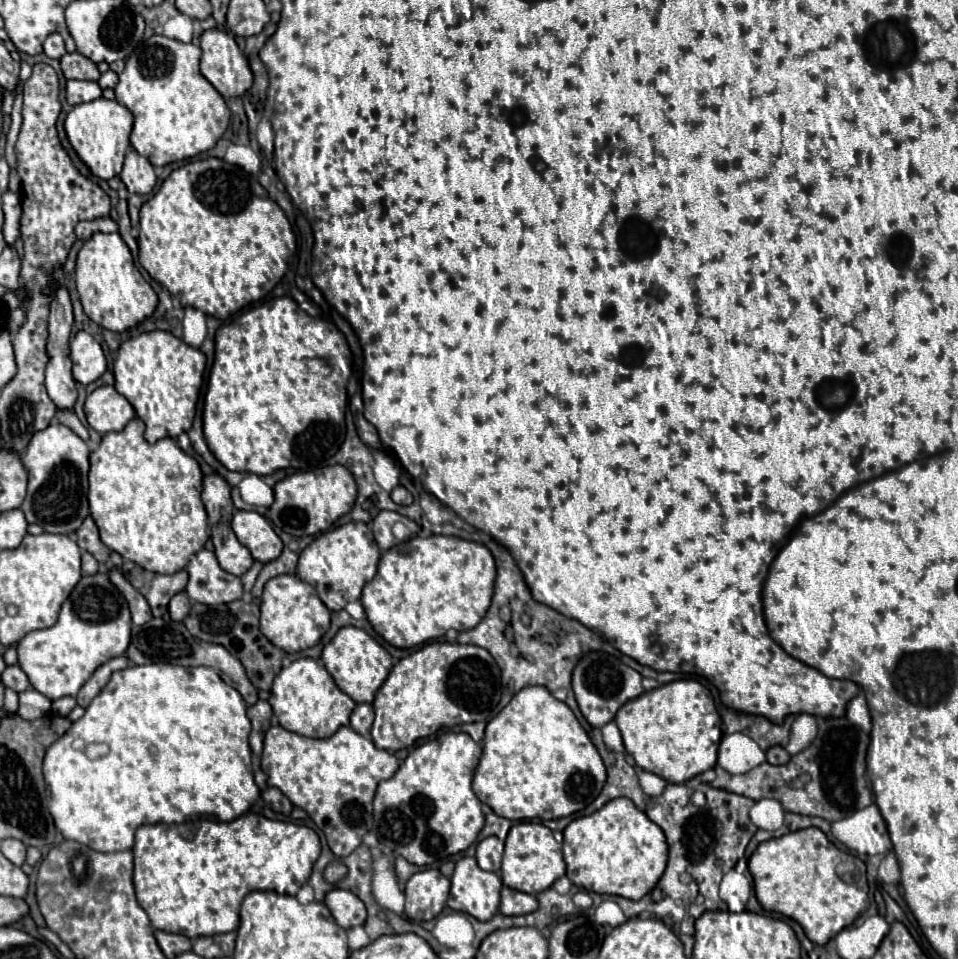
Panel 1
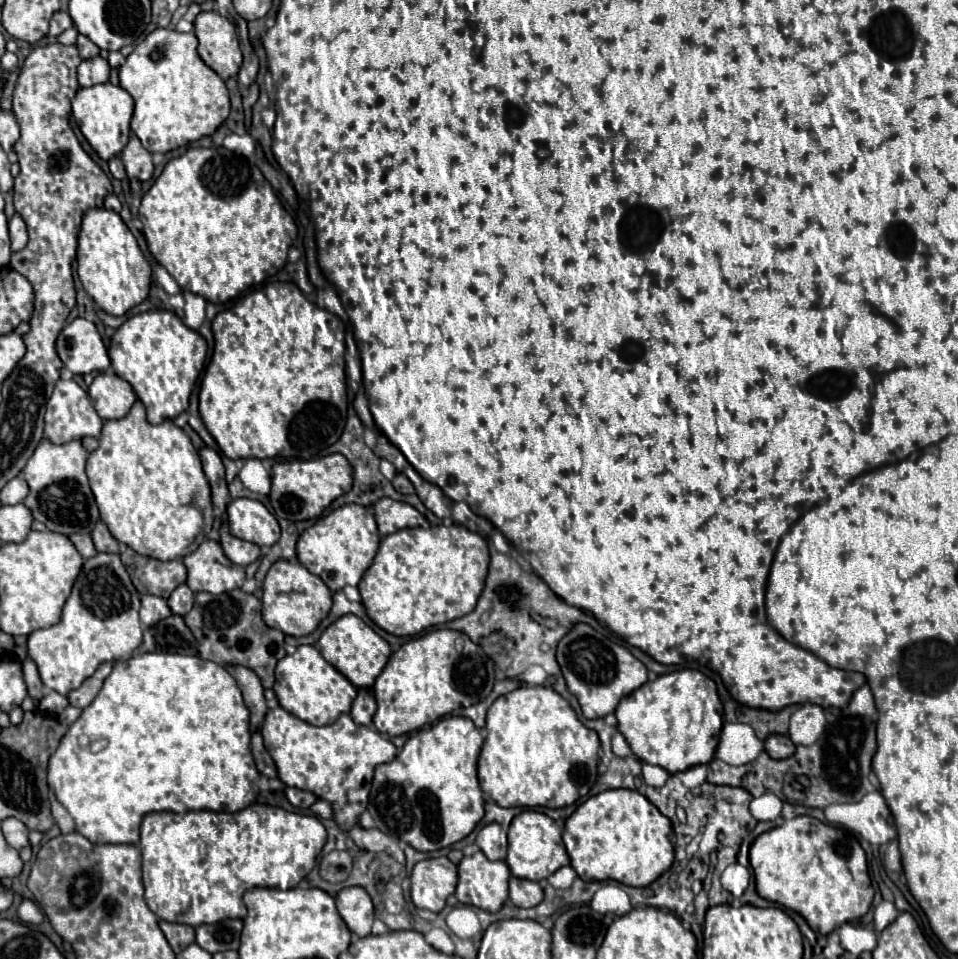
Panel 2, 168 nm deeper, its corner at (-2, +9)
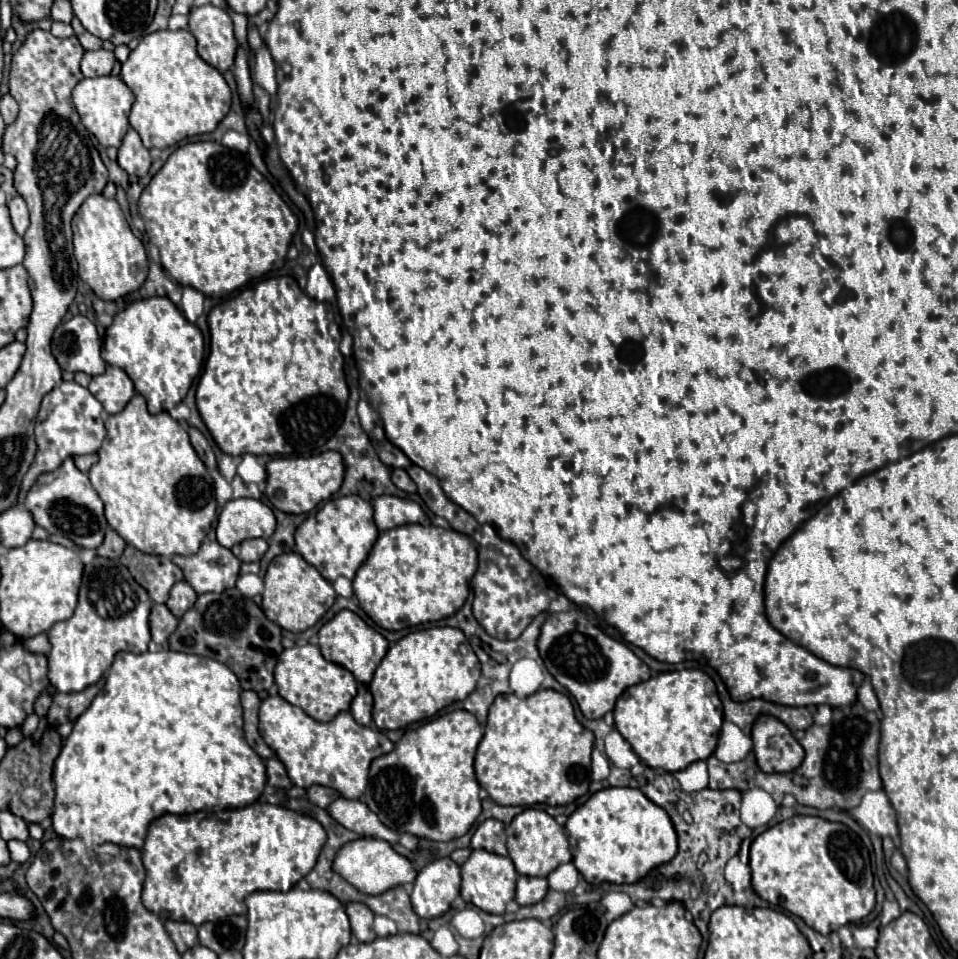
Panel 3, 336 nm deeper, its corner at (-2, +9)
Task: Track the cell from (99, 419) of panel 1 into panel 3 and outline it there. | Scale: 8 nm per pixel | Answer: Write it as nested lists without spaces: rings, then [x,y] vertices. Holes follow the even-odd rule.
[[[109,366],[103,374],[93,376],[89,392],[103,404],[107,414],[121,412],[127,406],[127,402],[135,396],[131,378],[115,366]]]

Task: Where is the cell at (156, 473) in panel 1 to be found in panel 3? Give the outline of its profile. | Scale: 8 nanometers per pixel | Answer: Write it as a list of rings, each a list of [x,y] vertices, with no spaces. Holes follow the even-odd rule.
[[[135,394],[123,412],[109,416],[105,428],[107,436],[101,444],[101,450],[97,452],[99,461],[89,470],[89,480],[105,504],[105,518],[109,526],[127,544],[145,554],[195,554],[201,546],[205,530],[215,520],[217,502],[213,492],[213,478],[201,458],[195,454],[187,432],[181,430],[177,420],[173,420],[167,412],[151,416],[141,394]]]

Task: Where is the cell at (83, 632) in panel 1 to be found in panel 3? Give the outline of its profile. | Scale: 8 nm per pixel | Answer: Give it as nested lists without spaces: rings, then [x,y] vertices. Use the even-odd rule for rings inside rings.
[[[95,556],[93,562],[85,566],[75,614],[47,630],[51,642],[51,652],[47,654],[49,682],[55,690],[79,692],[95,684],[113,664],[117,652],[147,652],[151,640],[147,618],[151,606],[153,602],[147,592],[131,578],[129,570],[119,560]]]

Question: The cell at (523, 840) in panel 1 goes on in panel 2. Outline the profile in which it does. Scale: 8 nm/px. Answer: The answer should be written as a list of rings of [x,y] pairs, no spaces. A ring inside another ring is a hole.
[[[523,810],[521,814],[517,814],[509,826],[507,836],[509,836],[509,848],[507,848],[505,862],[509,864],[513,876],[517,876],[517,878],[541,882],[541,880],[549,878],[555,870],[569,864],[569,854],[561,840],[561,828],[557,826],[557,822],[553,818],[549,818],[543,812]]]

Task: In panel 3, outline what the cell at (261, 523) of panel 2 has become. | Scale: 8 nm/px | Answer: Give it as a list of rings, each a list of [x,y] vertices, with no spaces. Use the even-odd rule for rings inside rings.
[[[255,498],[229,500],[217,524],[217,542],[221,546],[235,546],[249,538],[269,540],[275,532],[275,514],[269,506]]]

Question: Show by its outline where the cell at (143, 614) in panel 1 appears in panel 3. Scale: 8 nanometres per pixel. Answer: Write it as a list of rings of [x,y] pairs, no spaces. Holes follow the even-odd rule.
[[[155,604],[149,614],[149,628],[151,628],[151,638],[157,644],[165,644],[167,638],[173,634],[177,626],[177,618],[169,612],[165,604]]]

